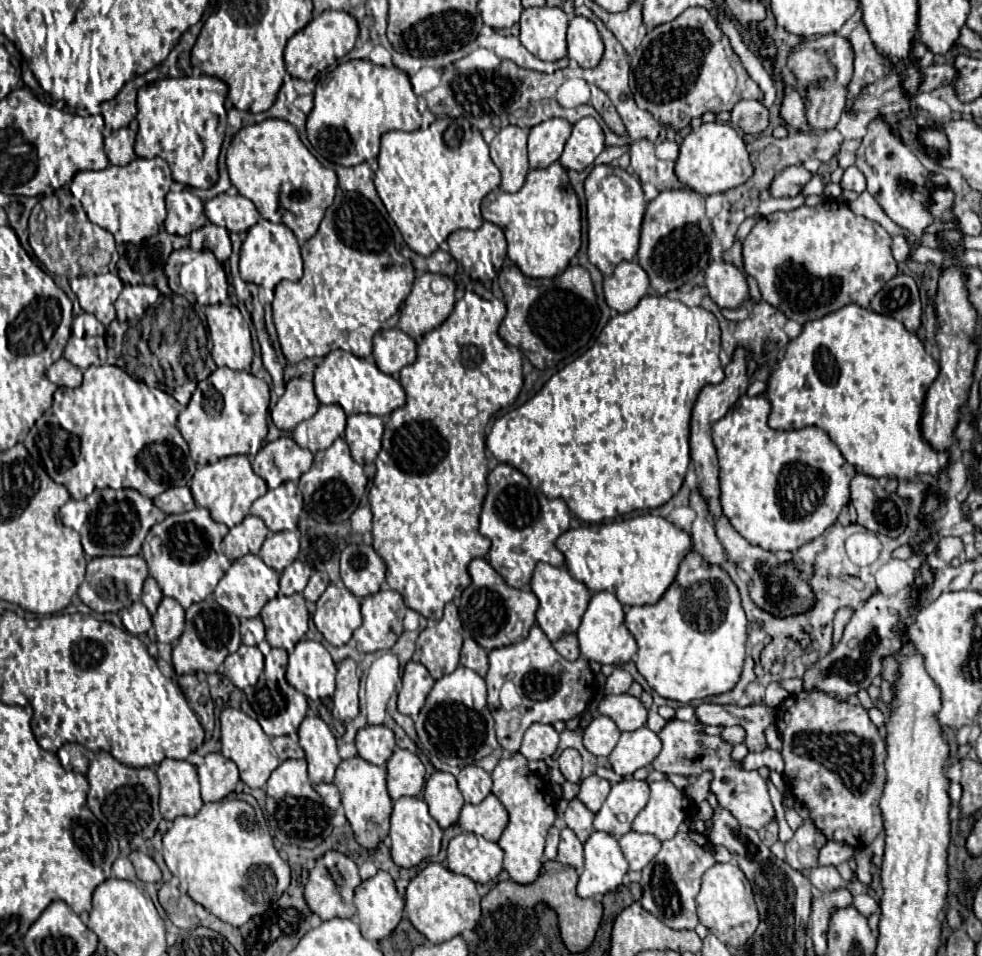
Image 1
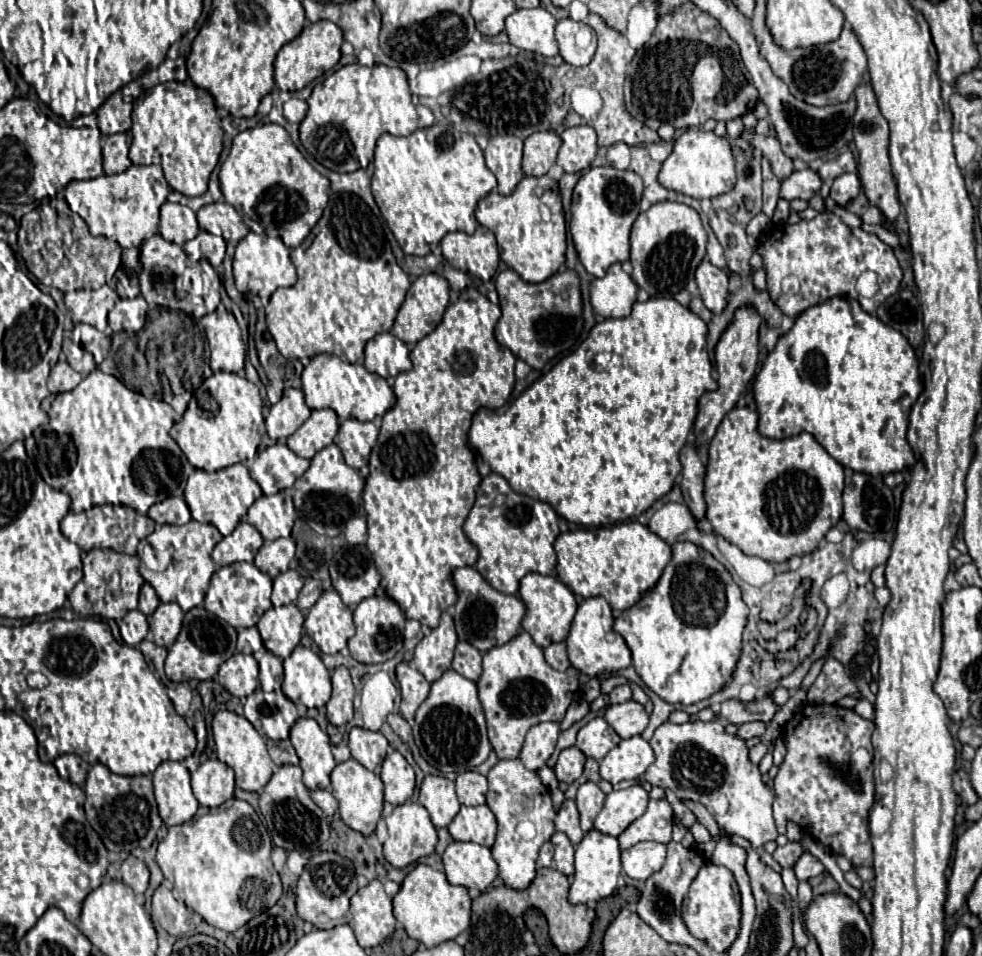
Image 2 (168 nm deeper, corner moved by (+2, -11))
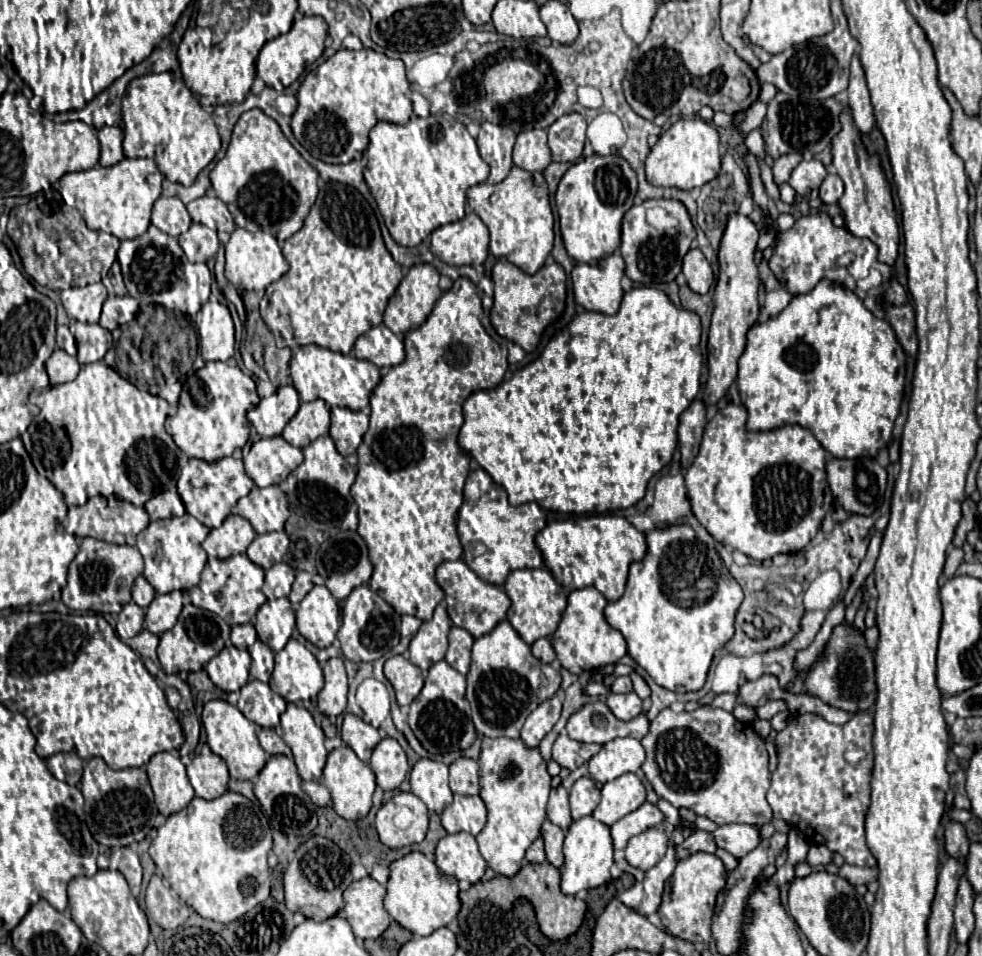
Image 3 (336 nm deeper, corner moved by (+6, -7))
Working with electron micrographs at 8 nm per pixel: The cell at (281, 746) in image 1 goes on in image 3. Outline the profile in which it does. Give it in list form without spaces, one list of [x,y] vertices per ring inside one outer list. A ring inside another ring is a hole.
[[[261,728],[259,730],[259,742],[261,742],[261,748],[269,754],[269,756],[275,756],[275,754],[283,754],[287,758],[291,758],[291,748],[285,744],[285,740],[271,728]]]

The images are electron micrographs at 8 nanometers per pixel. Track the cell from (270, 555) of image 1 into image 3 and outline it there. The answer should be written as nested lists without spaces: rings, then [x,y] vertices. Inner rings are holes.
[[[285,532],[261,534],[247,548],[247,556],[253,564],[261,566],[263,570],[269,570],[273,564],[283,560],[287,548],[289,548],[289,536]]]

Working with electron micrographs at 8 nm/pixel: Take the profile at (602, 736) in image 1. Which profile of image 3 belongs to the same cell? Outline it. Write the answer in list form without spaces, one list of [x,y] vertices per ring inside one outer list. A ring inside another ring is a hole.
[[[589,702],[575,712],[567,722],[567,734],[583,744],[605,744],[617,736],[633,736],[641,740],[649,732],[649,720],[645,714],[633,718],[633,722],[621,722],[613,718],[605,702]]]

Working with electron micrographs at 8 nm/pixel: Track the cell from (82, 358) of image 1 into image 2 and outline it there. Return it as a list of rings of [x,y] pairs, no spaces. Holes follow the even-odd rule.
[[[71,340],[65,342],[65,358],[71,364],[71,368],[75,368],[81,376],[87,376],[89,372],[93,372],[97,368],[93,356],[83,346],[77,346]]]

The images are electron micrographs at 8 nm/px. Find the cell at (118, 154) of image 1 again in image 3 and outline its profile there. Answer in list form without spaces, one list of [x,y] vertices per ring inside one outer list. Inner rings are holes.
[[[105,126],[99,130],[99,142],[101,142],[101,166],[113,166],[121,162],[123,156],[123,130],[119,126]]]

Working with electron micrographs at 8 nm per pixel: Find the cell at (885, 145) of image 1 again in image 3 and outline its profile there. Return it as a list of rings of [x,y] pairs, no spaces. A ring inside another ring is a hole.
[[[853,56],[853,62],[851,62],[851,78],[849,78],[847,94],[849,94],[847,106],[851,110],[853,122],[857,130],[867,136],[875,128],[875,118],[873,118],[873,106],[869,100],[869,90],[865,84],[865,74],[857,56]]]

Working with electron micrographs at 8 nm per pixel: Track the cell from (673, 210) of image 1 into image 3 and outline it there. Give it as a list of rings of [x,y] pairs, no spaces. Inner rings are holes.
[[[645,200],[639,206],[633,206],[625,218],[623,218],[623,232],[621,232],[621,256],[627,264],[625,274],[643,286],[657,286],[657,284],[669,284],[677,278],[683,266],[685,254],[691,250],[691,242],[695,240],[697,232],[695,226],[691,224],[687,208],[677,202],[677,200]],[[653,206],[665,208],[673,218],[677,218],[681,230],[671,230],[671,232],[659,232],[645,220],[645,212]],[[661,238],[661,240],[659,240]]]

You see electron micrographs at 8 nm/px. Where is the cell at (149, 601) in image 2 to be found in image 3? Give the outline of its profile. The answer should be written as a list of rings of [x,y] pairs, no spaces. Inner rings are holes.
[[[139,576],[133,586],[133,602],[141,608],[147,608],[153,598],[155,598],[155,588],[143,576]]]

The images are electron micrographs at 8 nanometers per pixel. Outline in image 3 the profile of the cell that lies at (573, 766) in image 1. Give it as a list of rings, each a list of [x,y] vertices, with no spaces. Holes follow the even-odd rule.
[[[559,734],[559,738],[553,744],[553,760],[567,770],[577,770],[583,762],[587,762],[593,754],[597,754],[601,746],[597,744],[581,744],[565,734]]]

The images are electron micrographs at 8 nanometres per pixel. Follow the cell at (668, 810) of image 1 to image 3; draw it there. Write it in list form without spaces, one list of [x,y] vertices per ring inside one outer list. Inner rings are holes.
[[[645,802],[641,808],[637,808],[635,812],[623,816],[621,820],[617,820],[613,826],[611,826],[611,836],[613,836],[613,846],[615,848],[625,848],[629,838],[649,830],[649,828],[657,828],[661,826],[665,820],[663,812],[651,804],[651,802]]]

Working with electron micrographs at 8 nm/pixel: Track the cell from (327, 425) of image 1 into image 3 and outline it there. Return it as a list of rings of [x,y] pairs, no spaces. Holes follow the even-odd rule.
[[[313,400],[301,404],[299,412],[289,420],[281,436],[291,446],[305,448],[327,432],[329,432],[329,406],[323,400]]]

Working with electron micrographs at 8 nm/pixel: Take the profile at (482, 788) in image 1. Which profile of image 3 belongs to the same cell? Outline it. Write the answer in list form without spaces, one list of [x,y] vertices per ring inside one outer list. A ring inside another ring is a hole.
[[[459,758],[449,766],[449,786],[453,794],[477,796],[479,794],[479,766],[471,758]]]

